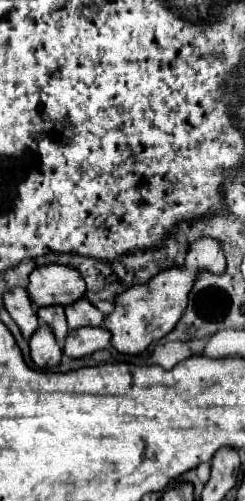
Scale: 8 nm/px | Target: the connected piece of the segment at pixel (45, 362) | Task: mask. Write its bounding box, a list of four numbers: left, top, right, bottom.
[29,325,63,367]

